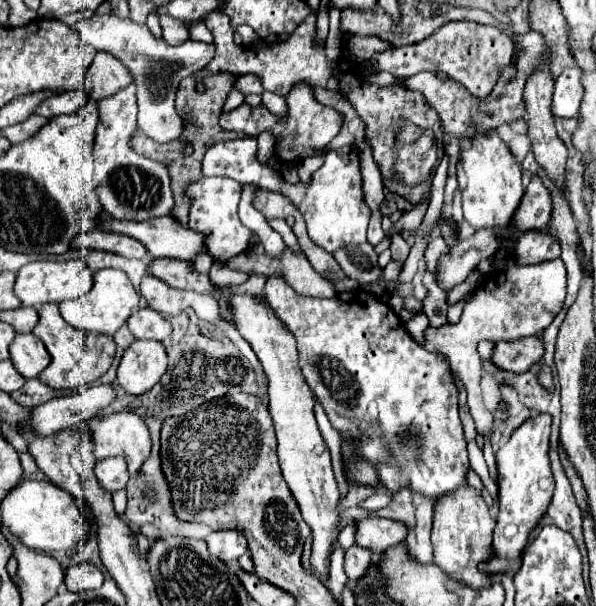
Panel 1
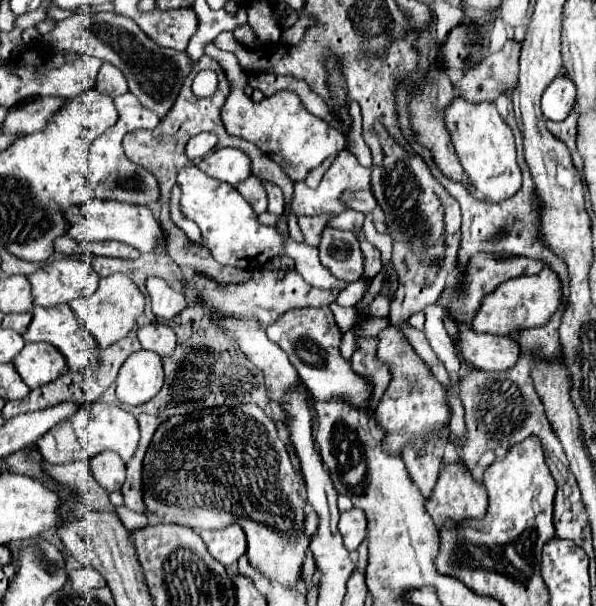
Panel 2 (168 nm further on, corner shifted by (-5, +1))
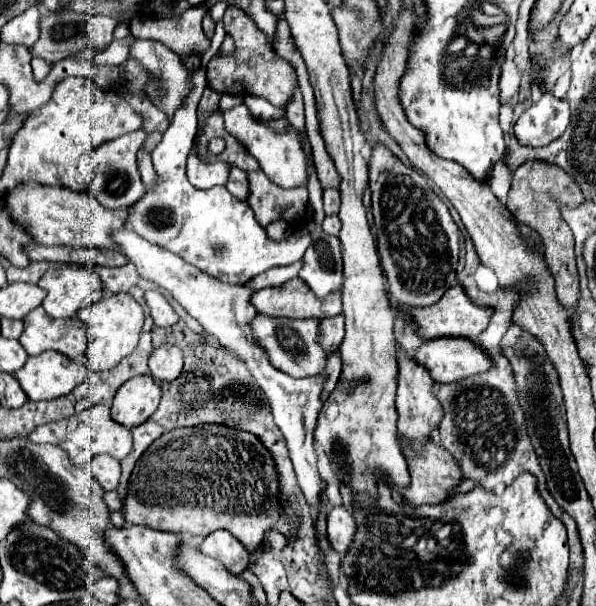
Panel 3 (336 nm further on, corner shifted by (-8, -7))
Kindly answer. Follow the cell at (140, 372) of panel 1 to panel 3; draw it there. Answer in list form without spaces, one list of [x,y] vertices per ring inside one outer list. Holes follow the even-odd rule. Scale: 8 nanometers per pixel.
[[[132,377],[126,381],[112,401],[112,419],[122,427],[136,427],[150,419],[160,403],[160,387],[152,377]]]

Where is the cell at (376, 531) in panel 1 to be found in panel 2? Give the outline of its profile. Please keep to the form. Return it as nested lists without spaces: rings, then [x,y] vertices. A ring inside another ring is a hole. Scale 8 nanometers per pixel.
[[[355,507],[351,511],[341,513],[339,531],[343,535],[343,541],[345,541],[347,551],[357,551],[357,547],[363,543],[363,539],[369,533],[367,515],[361,509],[355,509]]]

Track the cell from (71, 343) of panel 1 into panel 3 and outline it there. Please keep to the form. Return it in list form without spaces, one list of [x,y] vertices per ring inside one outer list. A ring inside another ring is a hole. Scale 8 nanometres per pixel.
[[[36,307],[24,317],[20,341],[28,355],[52,349],[70,359],[80,359],[86,349],[86,329],[78,319],[52,319],[42,307]]]

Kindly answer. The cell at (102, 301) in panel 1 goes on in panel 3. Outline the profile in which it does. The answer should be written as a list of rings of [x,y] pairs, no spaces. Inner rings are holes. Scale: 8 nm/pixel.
[[[126,293],[110,295],[90,307],[80,309],[78,319],[82,323],[86,323],[86,333],[88,333],[86,367],[90,371],[108,371],[108,369],[116,367],[128,353],[132,353],[136,349],[140,333],[142,333],[142,325],[144,325],[142,307]]]

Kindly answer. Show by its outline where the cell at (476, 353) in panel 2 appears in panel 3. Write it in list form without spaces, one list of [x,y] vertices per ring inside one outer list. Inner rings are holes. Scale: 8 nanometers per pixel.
[[[438,337],[438,339],[424,341],[416,351],[410,353],[410,357],[414,357],[414,361],[418,365],[428,369],[434,383],[462,381],[464,377],[470,377],[470,373],[480,373],[480,371],[492,367],[486,353],[476,349],[468,339],[460,339],[460,337]]]

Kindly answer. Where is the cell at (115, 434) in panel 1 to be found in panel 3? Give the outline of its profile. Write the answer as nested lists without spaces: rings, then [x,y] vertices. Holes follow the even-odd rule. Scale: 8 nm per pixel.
[[[94,405],[72,417],[66,417],[66,419],[54,421],[54,423],[46,423],[46,425],[38,425],[36,429],[32,429],[28,433],[28,439],[36,441],[36,443],[52,443],[52,445],[64,447],[68,451],[70,461],[78,467],[84,467],[92,457],[96,457],[100,453],[108,453],[120,461],[132,451],[130,431],[112,421],[110,409],[106,405]]]

